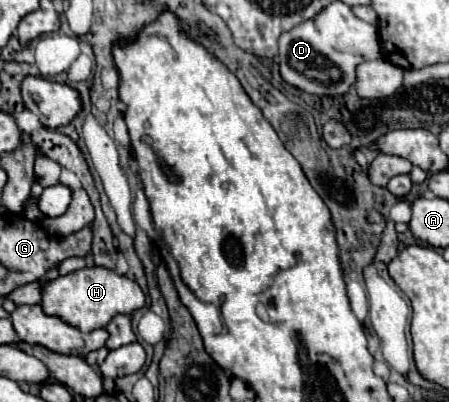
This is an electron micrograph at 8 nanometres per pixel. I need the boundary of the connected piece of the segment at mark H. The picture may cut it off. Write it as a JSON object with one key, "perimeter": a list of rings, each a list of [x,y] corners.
{"perimeter":[[[85,267],[67,275],[59,275],[53,281],[41,283],[41,301],[39,307],[43,313],[59,317],[67,325],[89,333],[99,327],[107,327],[107,323],[117,313],[133,313],[145,305],[145,295],[141,287],[129,277],[121,277],[105,267]]]}

